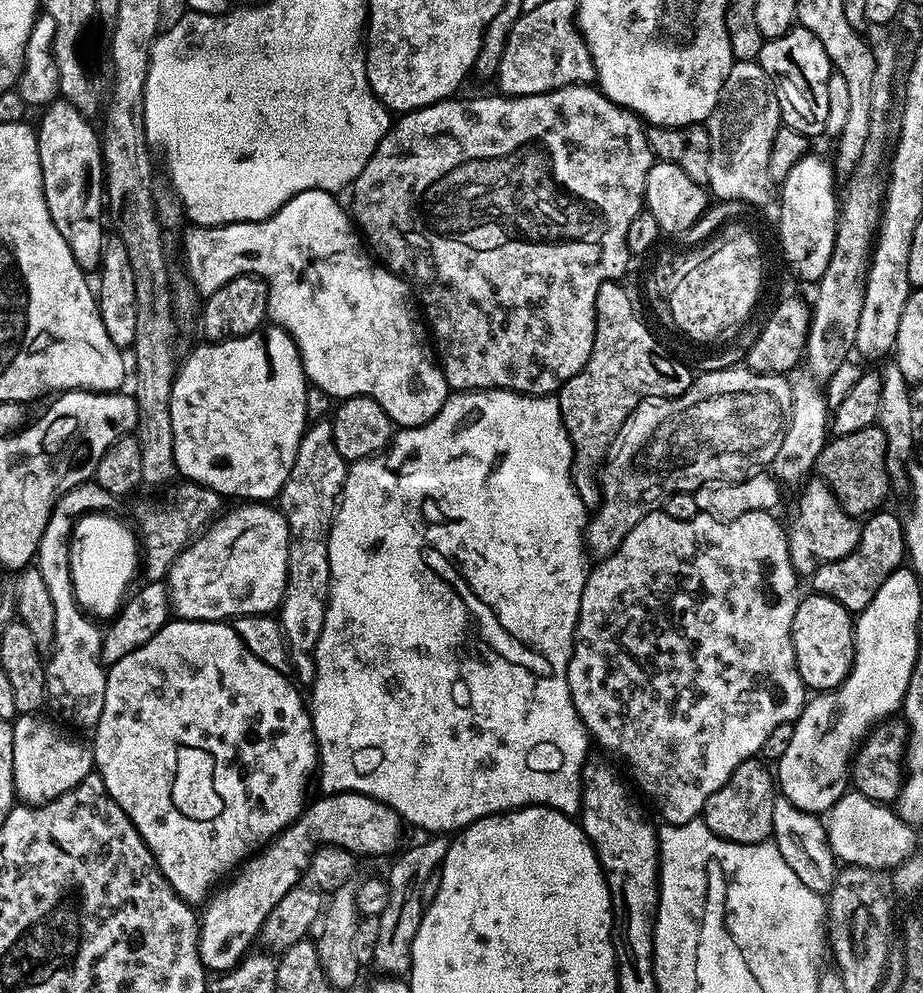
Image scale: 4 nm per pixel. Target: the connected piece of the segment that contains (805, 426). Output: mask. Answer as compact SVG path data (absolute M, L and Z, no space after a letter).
M797 371L790 380L792 413L788 419L786 438L782 438L782 446L778 446L778 454L774 454L770 465L776 479L784 486L803 485L813 475L818 454L822 454L825 444L830 439L830 409L825 395L821 391L816 392L818 382L812 377L811 372L800 371Z

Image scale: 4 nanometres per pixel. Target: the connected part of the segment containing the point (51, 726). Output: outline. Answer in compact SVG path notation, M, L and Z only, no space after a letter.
M20 714L11 721L16 796L23 803L33 806L50 802L66 794L66 790L74 790L82 778L94 772L91 747L85 741L83 744L75 740L71 731L65 730L55 719L52 720L47 720L44 714Z

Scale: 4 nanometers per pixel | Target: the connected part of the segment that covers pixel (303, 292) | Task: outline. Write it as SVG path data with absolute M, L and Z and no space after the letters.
M311 188L302 190L302 194L294 194L294 198L290 198L290 202L283 204L275 214L267 216L264 220L219 224L209 228L189 227L189 232L184 236L184 268L188 271L187 283L191 284L201 297L207 298L213 296L218 290L222 290L222 286L226 286L226 282L230 282L236 276L259 276L268 284L268 320L275 327L285 328L292 335L292 341L296 343L296 349L304 367L304 375L313 389L321 388L326 395L336 396L337 401L345 400L351 396L374 398L374 402L378 402L378 406L382 406L382 410L386 410L393 425L400 428L416 428L420 424L430 422L430 418L434 418L434 414L438 414L438 410L442 410L442 406L448 401L450 395L448 383L436 359L429 329L414 303L414 293L408 281L373 259L349 209L345 205L343 208L336 199L337 197L331 192Z

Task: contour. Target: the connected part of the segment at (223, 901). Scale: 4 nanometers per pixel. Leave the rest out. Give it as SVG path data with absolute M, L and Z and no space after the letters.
M330 792L317 795L317 797L316 801L313 799L305 807L304 813L289 828L283 828L274 839L264 845L261 851L249 856L235 872L231 873L230 878L225 879L209 895L198 916L200 921L200 957L209 973L231 972L244 959L246 953L253 947L253 945L251 946L252 940L254 944L254 941L259 937L260 927L266 922L270 910L274 910L274 906L278 906L278 902L282 902L282 898L291 888L297 887L301 883L300 872L301 876L307 873L308 864L312 861L312 856L316 853L317 848L331 846L344 848L353 854L361 854L360 852L362 852L376 856L379 852L393 851L392 853L395 853L401 847L400 828L402 829L402 821L400 815L389 804L384 804L381 800L375 800L366 794L358 794L357 792Z

